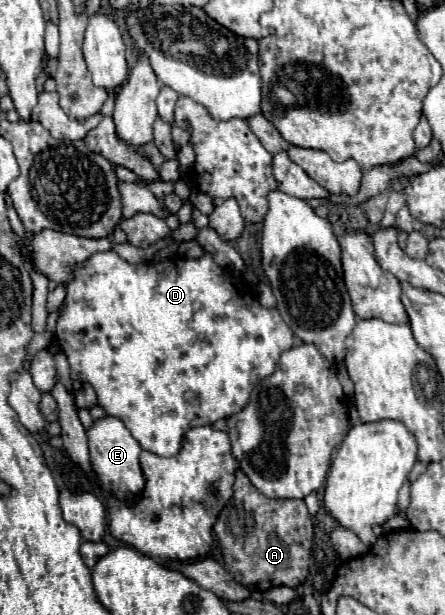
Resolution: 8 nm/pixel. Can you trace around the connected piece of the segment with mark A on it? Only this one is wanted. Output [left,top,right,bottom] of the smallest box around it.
[214,468,314,588]

